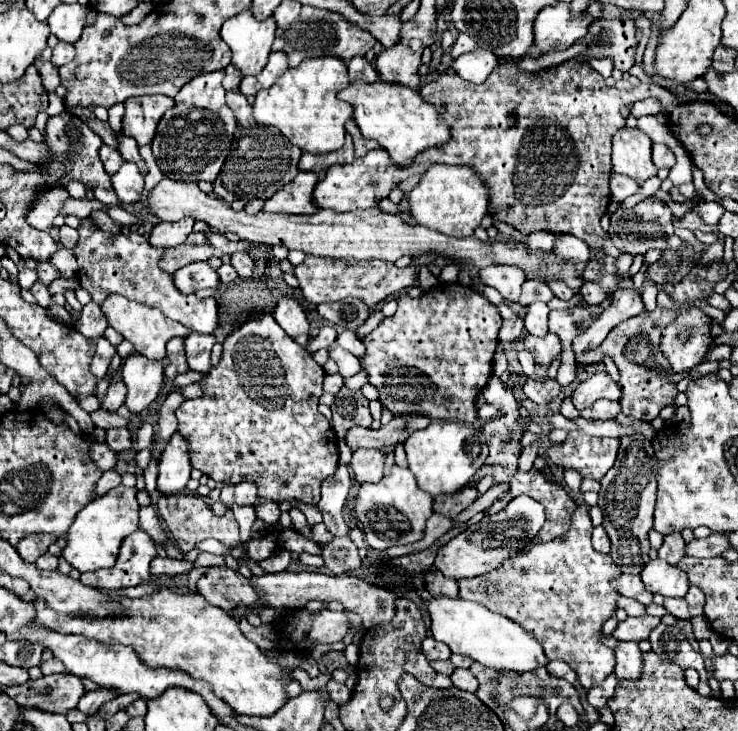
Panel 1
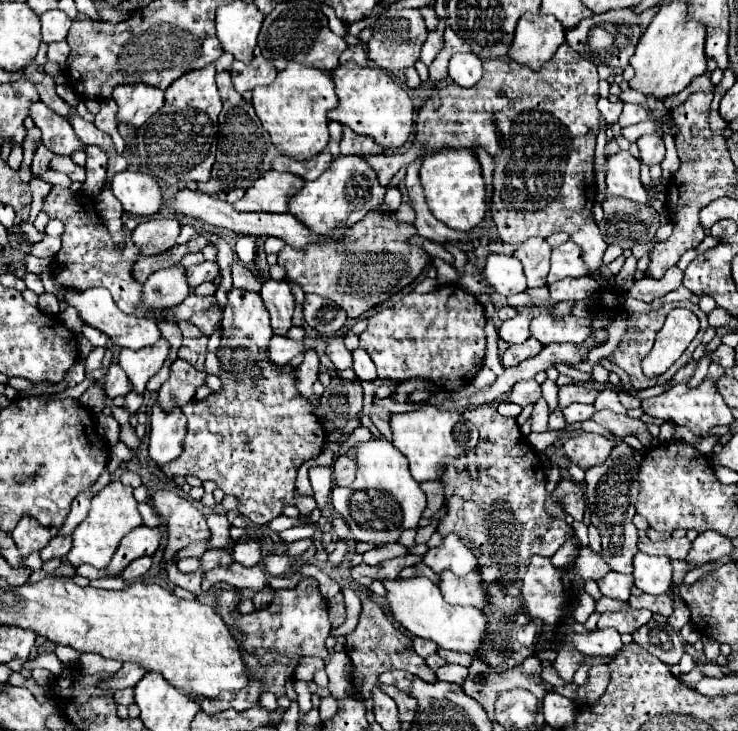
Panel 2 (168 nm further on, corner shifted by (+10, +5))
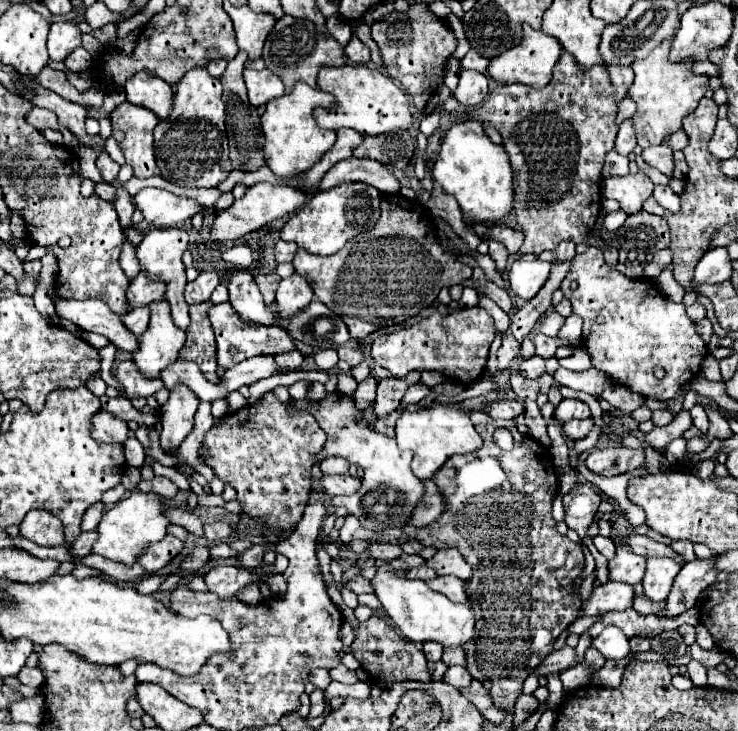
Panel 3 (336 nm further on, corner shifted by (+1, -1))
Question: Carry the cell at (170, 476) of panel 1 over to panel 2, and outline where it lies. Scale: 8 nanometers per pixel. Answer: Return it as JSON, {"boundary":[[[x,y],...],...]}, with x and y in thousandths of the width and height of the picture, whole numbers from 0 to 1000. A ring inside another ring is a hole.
{"boundary":[[[207,553],[205,566],[205,605],[202,605],[202,624],[210,635],[221,637],[237,629],[248,618],[248,599],[253,591],[253,572],[240,555],[240,561],[218,561],[218,555]]]}

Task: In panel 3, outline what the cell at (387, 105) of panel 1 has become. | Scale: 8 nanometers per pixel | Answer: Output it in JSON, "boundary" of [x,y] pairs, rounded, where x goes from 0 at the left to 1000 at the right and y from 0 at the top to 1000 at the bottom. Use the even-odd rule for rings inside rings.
{"boundary":[[[466,88],[463,93],[436,93],[431,101],[431,120],[439,126],[447,126],[455,131],[455,148],[450,153],[444,150],[428,150],[428,167],[436,175],[461,178],[461,175],[477,175],[488,181],[491,186],[515,186],[528,183],[537,178],[553,178],[558,172],[558,156],[556,156],[556,131],[526,104],[520,104],[515,96],[493,90],[493,88]]]}

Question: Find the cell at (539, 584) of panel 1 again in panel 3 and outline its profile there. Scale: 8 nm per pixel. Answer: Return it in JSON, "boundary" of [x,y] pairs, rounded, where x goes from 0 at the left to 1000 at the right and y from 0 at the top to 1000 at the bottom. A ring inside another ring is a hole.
{"boundary":[[[593,788],[588,796],[580,796],[583,804],[588,804],[591,810],[599,810],[602,815],[607,815],[612,824],[623,826],[623,824],[634,824],[634,810],[631,810],[631,796],[618,791],[618,788]]]}

